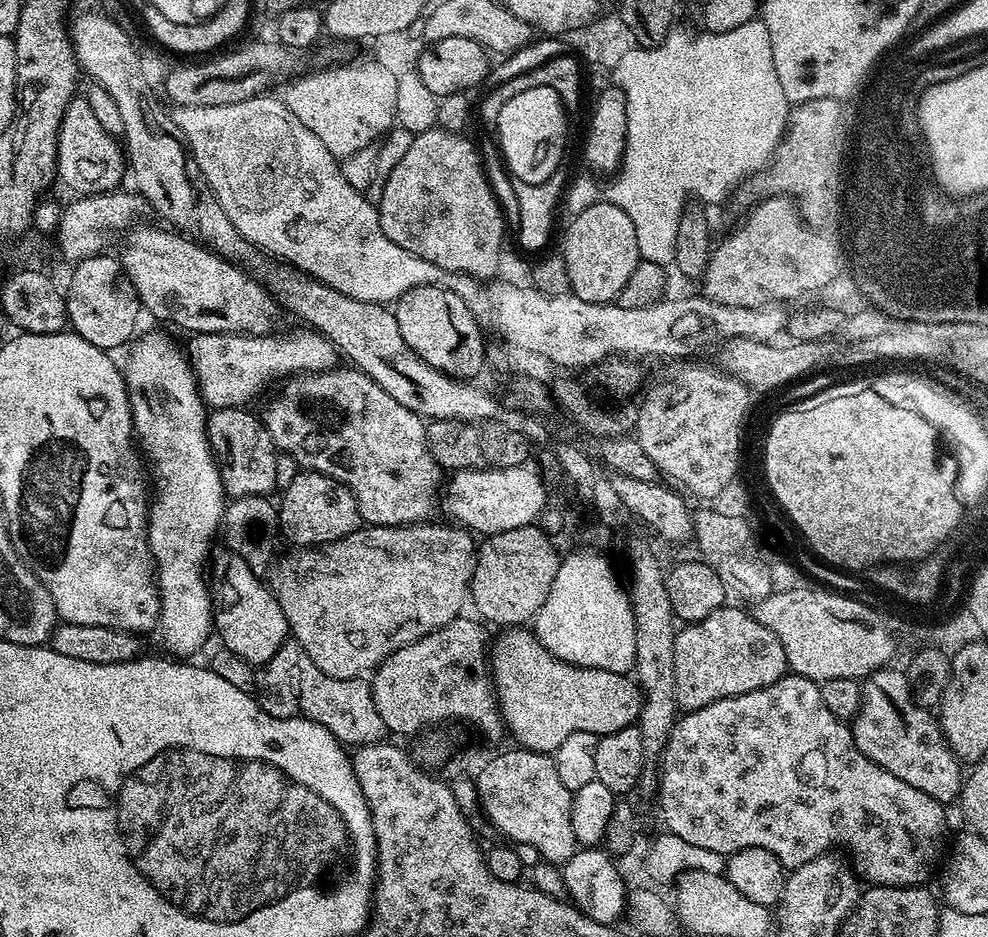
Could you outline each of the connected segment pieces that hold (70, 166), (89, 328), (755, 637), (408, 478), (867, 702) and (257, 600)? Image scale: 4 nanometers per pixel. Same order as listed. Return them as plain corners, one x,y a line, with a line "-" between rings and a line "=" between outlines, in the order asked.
74,98
66,106
66,114
58,130
58,154
56,174
59,183
73,188
80,196
97,196
103,192
114,192
126,180
126,152
121,141
106,134
98,126
98,118
90,110
87,98
=
108,255
91,256
73,267
76,269
66,287
68,322
71,331
77,332
94,346
105,350
123,349
137,331
136,319
142,316
142,305
119,259
=
725,606
706,614
693,624
685,623
674,638
674,678
676,679
676,706
684,712
693,712
702,706
710,706
710,702
718,702
722,698
730,698
738,694
750,694
750,690
758,690
778,682
789,671
786,662
786,650
782,650
782,642
762,622
758,622
751,611
=
355,366
331,367
327,372
305,372
299,376
293,376
283,385
284,389
265,406
262,411
262,419
266,430
270,430
270,438
276,443
277,449
281,453
288,453
297,460
301,469
309,472
321,472
330,478
334,478
340,484
344,484
351,490
356,499
356,505
360,511
361,521
368,526
383,526
386,528
398,528
406,524
424,522
429,519
432,507
438,504
438,488
436,492
436,483
440,480
442,467
431,454
428,447
428,430
425,421
416,412
406,410
402,402
390,398
378,382
374,382
367,374
361,372
=
879,668
863,677
860,684
860,708
850,720
852,740
870,762
890,770
894,778
910,782
941,802
955,801
962,787
962,764
952,753
937,717
927,711
931,712
914,699
912,685
901,669
=
227,547
213,551
210,556
210,580
218,597
218,607
214,612
214,632
225,649
238,658
246,658
254,666
270,662
274,654
289,639
286,614
282,614
282,606
278,606
276,595
271,587
264,584
261,577
238,554

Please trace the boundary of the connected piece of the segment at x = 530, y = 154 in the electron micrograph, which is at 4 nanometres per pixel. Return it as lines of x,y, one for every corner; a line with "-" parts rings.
534,86
534,90
522,90
496,115
494,127
498,137
499,150
508,172
522,182
544,183
557,168
564,156
564,139
568,136
568,120
563,102
550,86

